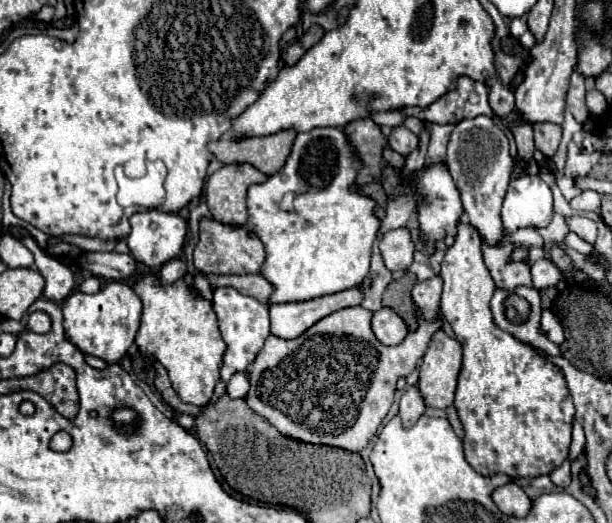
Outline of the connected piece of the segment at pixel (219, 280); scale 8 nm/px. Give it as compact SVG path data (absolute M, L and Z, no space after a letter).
M205 274L211 290L221 288L221 286L233 286L245 296L253 296L259 302L267 304L267 298L273 292L273 286L259 274Z

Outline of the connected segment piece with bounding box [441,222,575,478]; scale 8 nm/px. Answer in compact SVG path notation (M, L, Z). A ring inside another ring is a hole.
M467 222L459 224L455 244L447 250L441 264L441 278L443 278L441 314L451 324L455 338L463 346L463 368L459 374L455 408L465 428L463 448L467 462L483 476L503 472L511 478L517 476L535 478L553 472L569 454L571 422L575 416L573 398L569 398L565 374L561 374L561 370L551 362L551 358L539 354L539 350L535 350L533 346L519 342L509 332L503 332L501 328L495 326L489 300L497 286L483 262L481 238L471 224Z

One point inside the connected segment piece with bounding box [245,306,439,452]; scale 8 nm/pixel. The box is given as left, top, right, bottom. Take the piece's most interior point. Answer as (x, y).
(304, 387)

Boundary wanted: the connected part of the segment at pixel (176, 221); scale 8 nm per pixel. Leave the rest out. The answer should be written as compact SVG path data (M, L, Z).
M151 208L145 212L135 212L131 216L131 234L127 236L127 244L129 244L131 256L137 262L141 262L149 268L159 268L165 262L179 256L179 252L183 250L183 244L185 244L185 236L187 236L185 218L181 218L179 214L173 214L173 212L161 212L157 208Z

